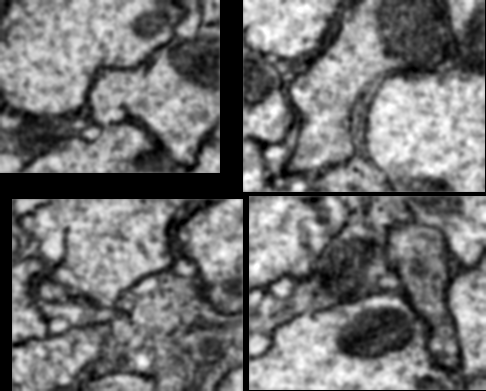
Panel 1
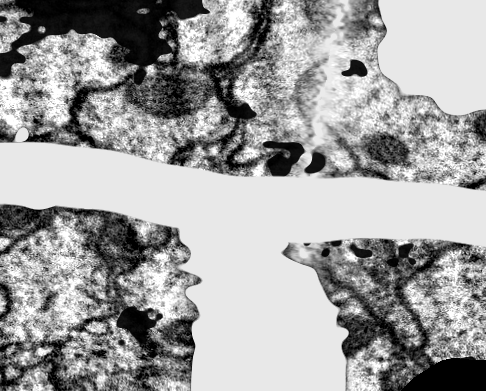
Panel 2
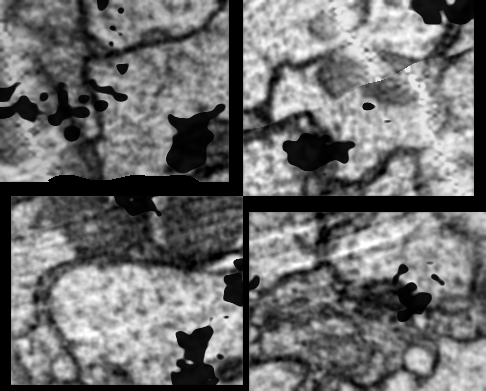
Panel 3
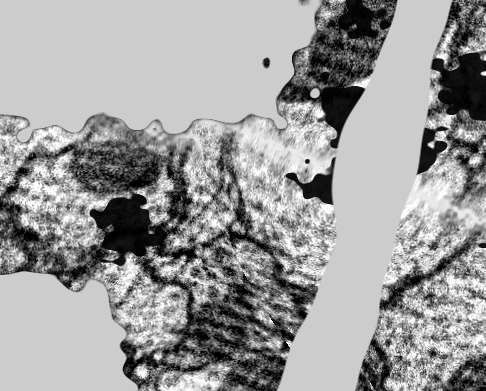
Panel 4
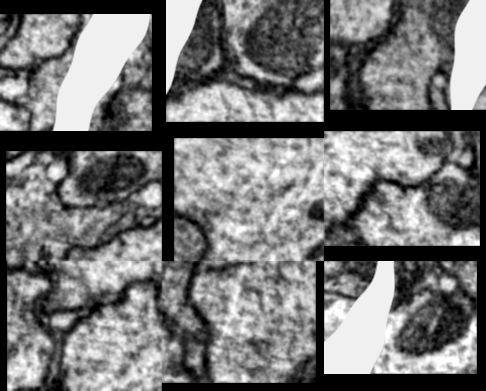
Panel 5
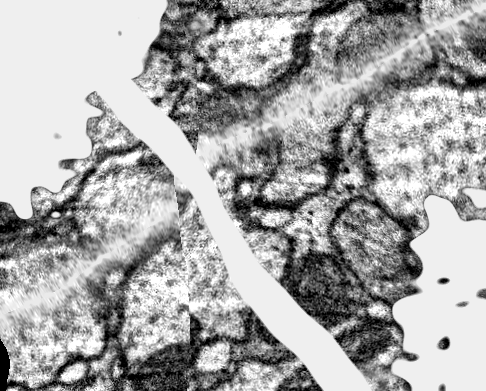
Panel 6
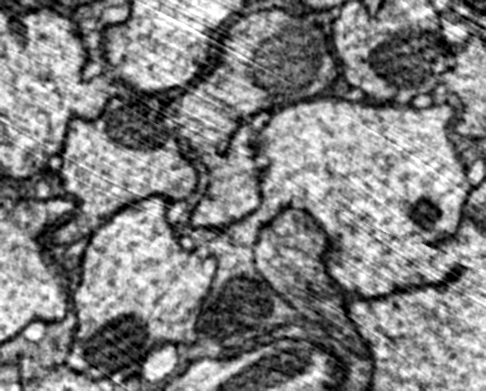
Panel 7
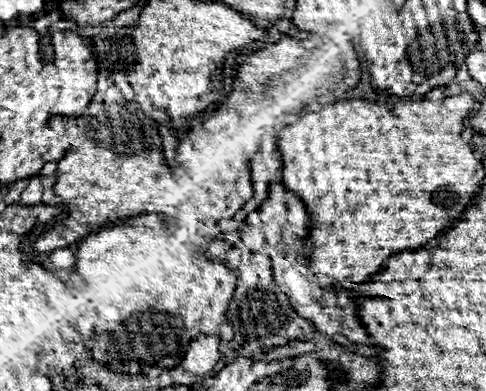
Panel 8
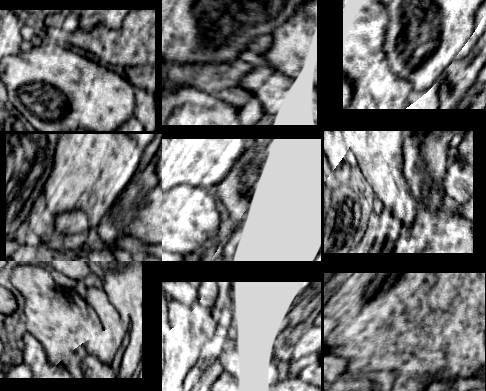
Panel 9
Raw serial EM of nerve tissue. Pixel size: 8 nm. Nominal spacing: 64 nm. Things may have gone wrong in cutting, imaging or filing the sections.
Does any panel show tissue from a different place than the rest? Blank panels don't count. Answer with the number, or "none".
9

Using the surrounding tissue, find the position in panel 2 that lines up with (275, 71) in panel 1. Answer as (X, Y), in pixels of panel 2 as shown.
(214, 76)

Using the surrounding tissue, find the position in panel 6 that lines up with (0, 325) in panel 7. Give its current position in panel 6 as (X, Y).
(36, 369)

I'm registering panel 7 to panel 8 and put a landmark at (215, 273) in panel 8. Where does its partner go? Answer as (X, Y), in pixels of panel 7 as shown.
(189, 271)

